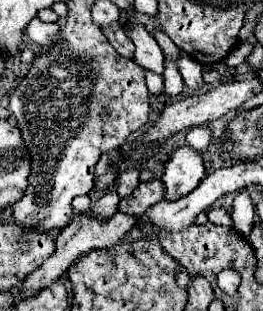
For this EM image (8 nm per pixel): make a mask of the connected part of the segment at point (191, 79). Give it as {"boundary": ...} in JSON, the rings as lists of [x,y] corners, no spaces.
{"boundary":[[[179,52],[179,58],[177,58],[177,68],[179,68],[179,74],[183,76],[183,82],[185,82],[185,88],[189,92],[195,92],[199,90],[205,80],[203,80],[203,70],[201,66],[185,52]]]}

